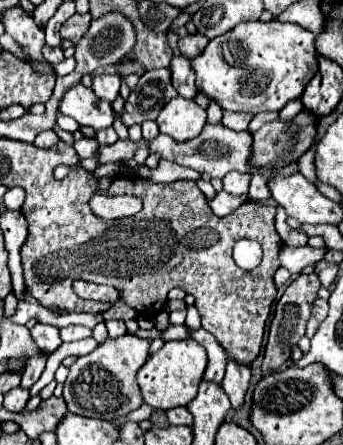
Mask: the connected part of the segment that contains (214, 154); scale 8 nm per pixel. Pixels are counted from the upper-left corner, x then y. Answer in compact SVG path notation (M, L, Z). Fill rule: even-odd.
M206 124L204 130L192 138L192 140L186 140L186 142L176 142L174 138L170 136L164 136L160 134L156 140L152 140L150 144L150 152L158 152L162 154L162 158L166 160L172 160L172 162L178 162L182 166L188 166L188 168L194 168L198 172L208 172L212 178L224 178L228 172L232 170L244 170L244 172L250 172L252 175L258 174L271 180L274 176L290 176L298 172L297 162L292 162L280 170L264 170L262 168L252 168L249 165L250 158L250 146L252 146L252 134L248 130L244 132L236 132L236 130L230 130L222 124Z

